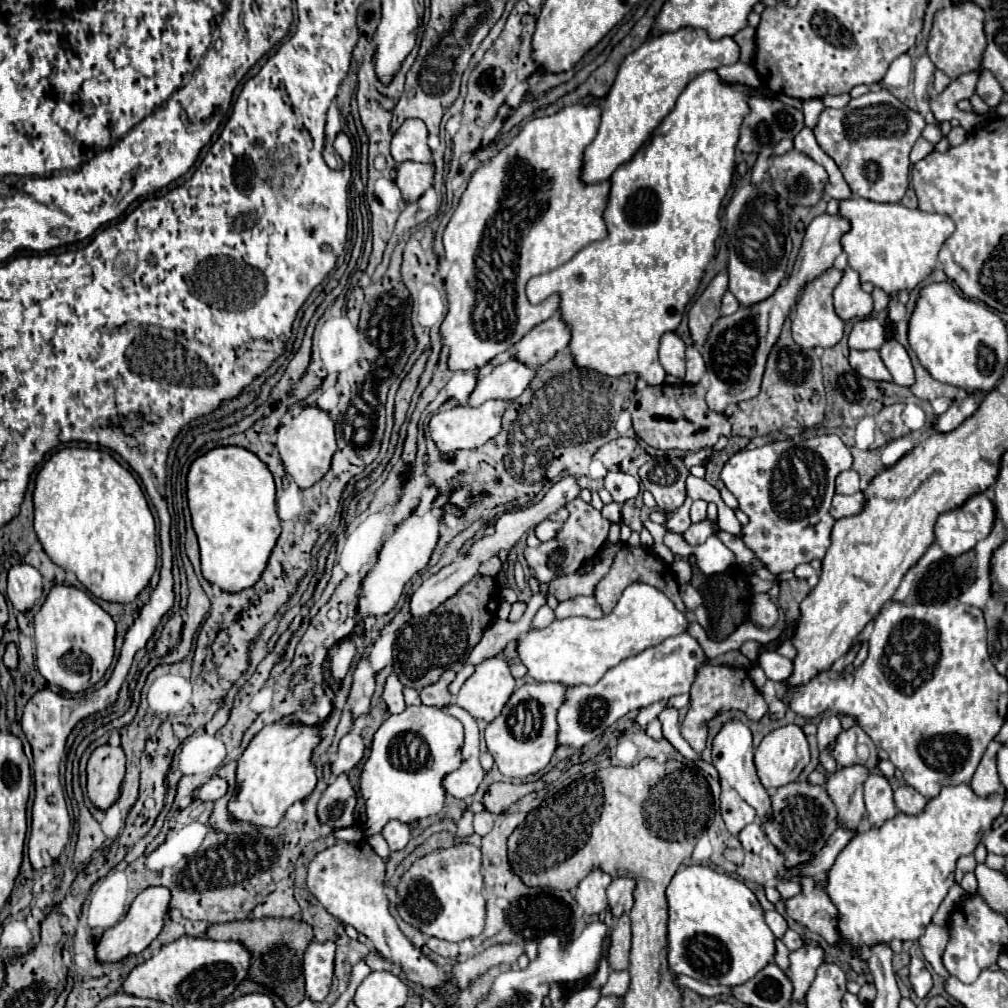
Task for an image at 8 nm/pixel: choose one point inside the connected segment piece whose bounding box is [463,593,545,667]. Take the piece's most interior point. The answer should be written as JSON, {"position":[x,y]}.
{"position":[499,633]}

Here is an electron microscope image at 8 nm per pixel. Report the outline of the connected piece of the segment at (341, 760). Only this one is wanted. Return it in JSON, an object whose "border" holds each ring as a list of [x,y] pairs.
{"border":[[[347,733],[341,741],[339,741],[339,751],[337,751],[337,759],[331,763],[331,773],[333,775],[341,775],[341,773],[349,773],[365,755],[365,745],[361,735],[357,733]]]}

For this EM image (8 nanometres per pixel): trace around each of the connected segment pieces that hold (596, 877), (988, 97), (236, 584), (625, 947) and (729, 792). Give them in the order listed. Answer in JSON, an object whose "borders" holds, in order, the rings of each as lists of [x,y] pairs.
{"borders":[[[[601,869],[591,871],[575,889],[575,901],[585,915],[597,915],[607,907],[605,889],[611,883],[611,877]]],[[[979,69],[979,81],[977,81],[975,93],[977,93],[989,107],[999,105],[999,101],[1001,101],[1001,97],[1003,97],[1003,89],[999,87],[999,81],[997,81],[995,75],[991,75],[991,71],[987,71],[987,69]]],[[[215,447],[191,463],[187,499],[201,547],[203,577],[223,591],[241,591],[255,585],[281,535],[281,521],[275,511],[275,481],[269,467],[245,447]]],[[[621,915],[611,929],[609,935],[609,951],[607,961],[613,971],[623,971],[629,967],[629,951],[631,951],[631,921],[629,915]]],[[[731,787],[721,791],[721,815],[733,835],[737,835],[745,825],[753,823],[757,817],[755,809],[745,799],[741,799],[739,793]]]]}

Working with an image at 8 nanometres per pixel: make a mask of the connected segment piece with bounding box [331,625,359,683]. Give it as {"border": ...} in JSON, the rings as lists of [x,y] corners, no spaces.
{"border":[[[359,625],[353,629],[353,633],[351,633],[347,639],[343,639],[343,641],[337,645],[337,649],[331,651],[331,671],[333,671],[335,683],[339,683],[339,681],[347,675],[347,671],[349,671],[351,659],[353,659],[353,655],[355,655],[355,641],[353,641],[353,637],[355,637],[357,633],[359,633]]]}

